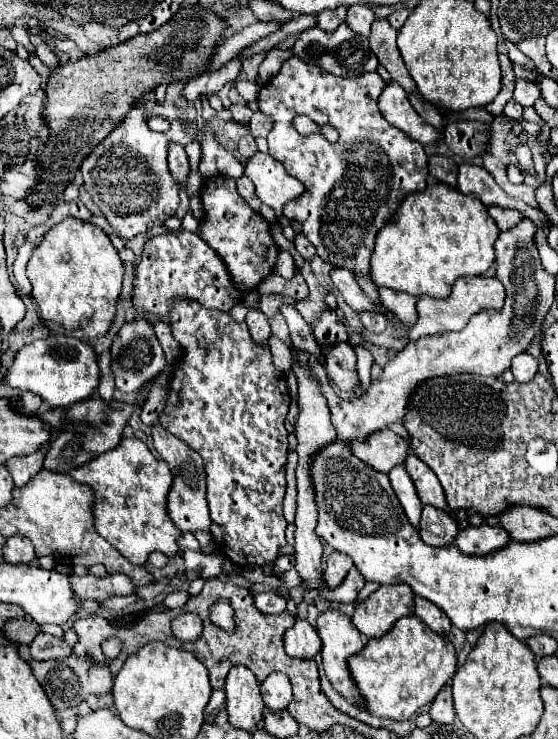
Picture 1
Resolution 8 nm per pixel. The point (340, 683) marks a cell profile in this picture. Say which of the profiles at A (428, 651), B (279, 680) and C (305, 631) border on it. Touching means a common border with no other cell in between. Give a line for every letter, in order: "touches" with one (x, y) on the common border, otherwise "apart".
A: touches (352, 675)
B: apart
C: touches (320, 638)

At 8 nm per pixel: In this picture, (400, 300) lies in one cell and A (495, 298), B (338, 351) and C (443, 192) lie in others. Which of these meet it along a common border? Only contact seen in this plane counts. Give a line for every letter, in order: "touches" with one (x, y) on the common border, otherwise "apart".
A: touches (417, 314)
B: apart
C: touches (399, 291)

